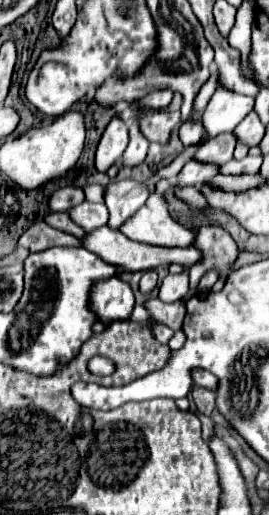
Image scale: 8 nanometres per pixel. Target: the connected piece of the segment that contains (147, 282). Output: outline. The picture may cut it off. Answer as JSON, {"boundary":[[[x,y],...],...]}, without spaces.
{"boundary":[[[154,271],[144,272],[142,279],[139,283],[139,288],[141,292],[148,293],[152,291],[156,287],[157,281],[158,281],[158,275],[156,272]]]}

